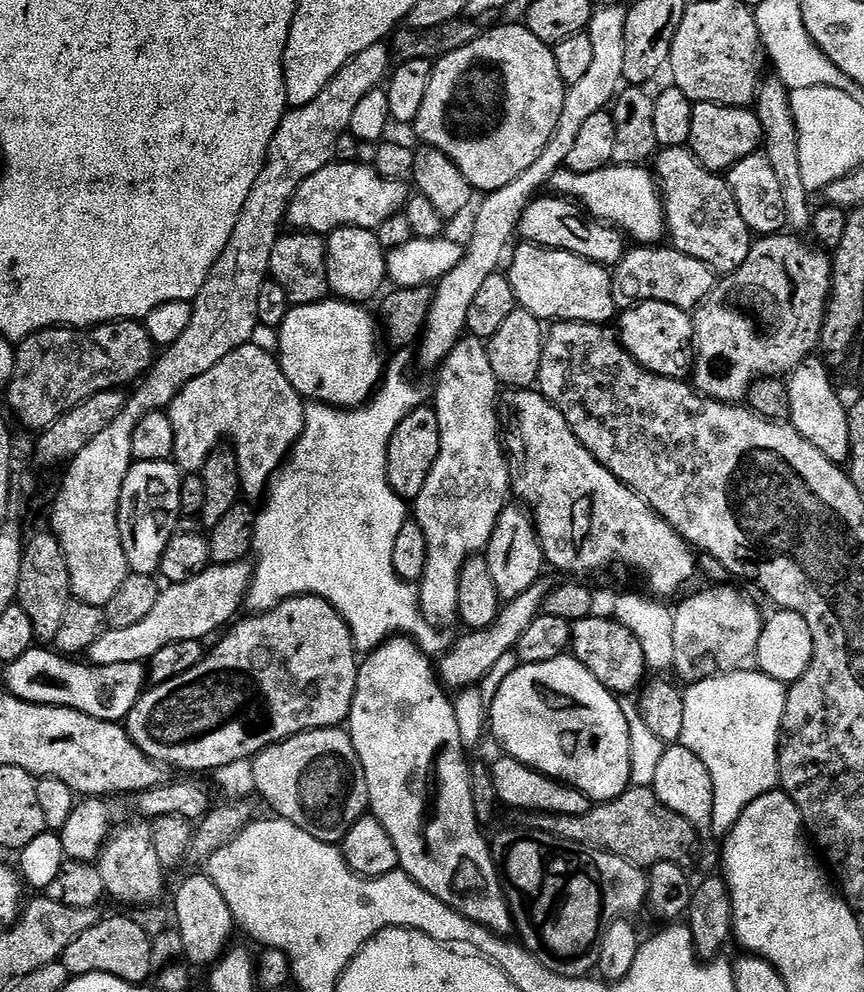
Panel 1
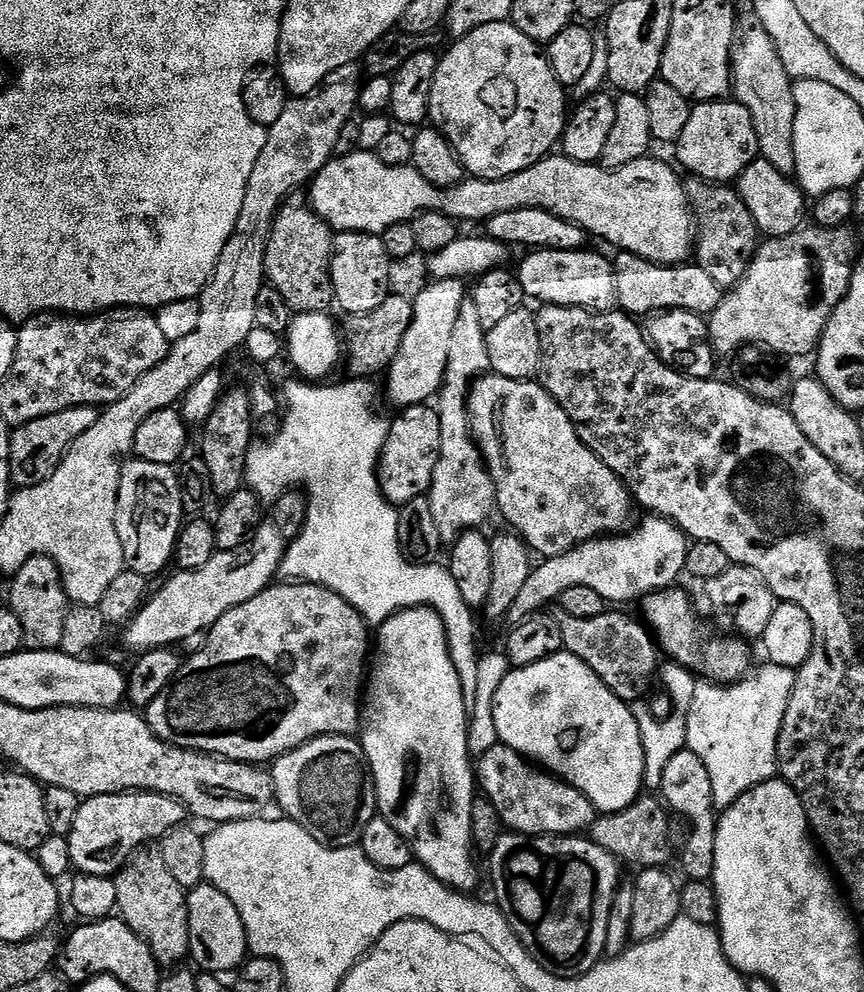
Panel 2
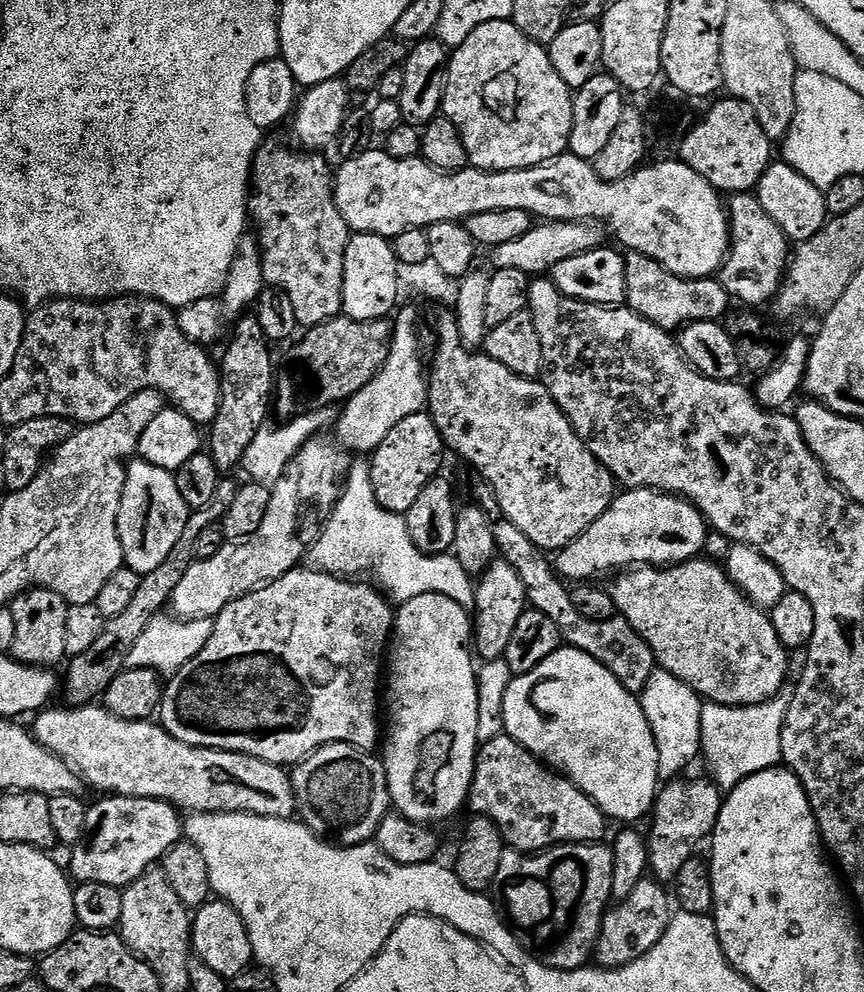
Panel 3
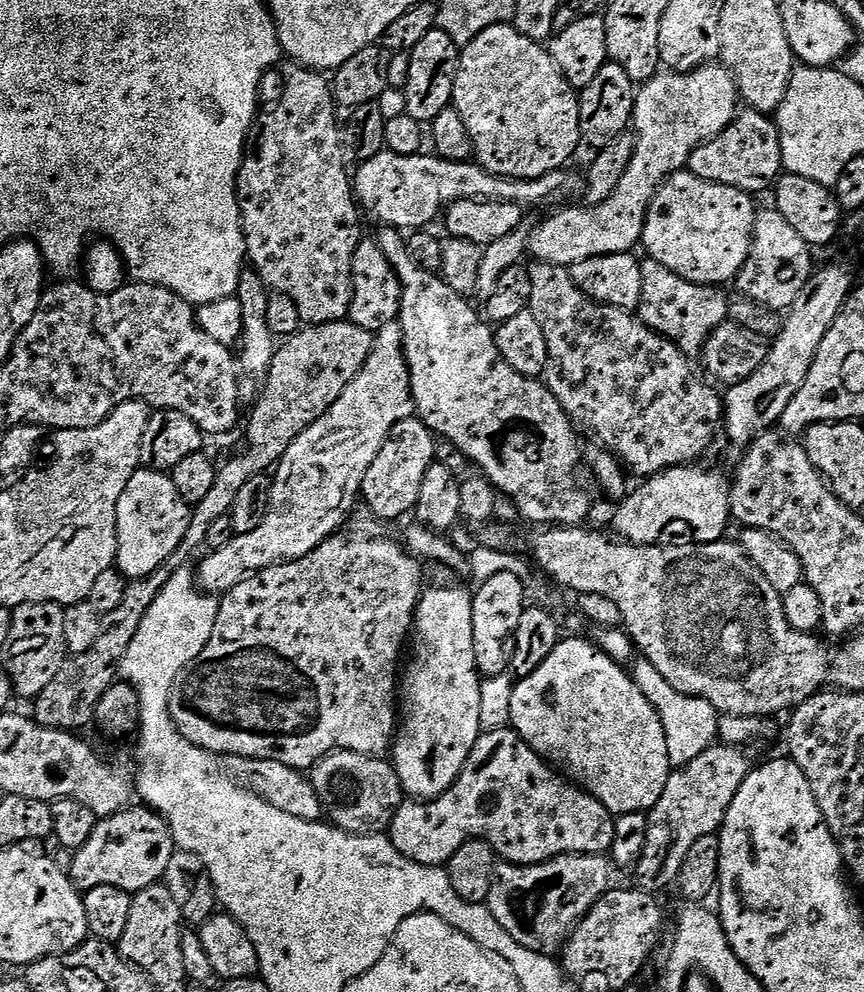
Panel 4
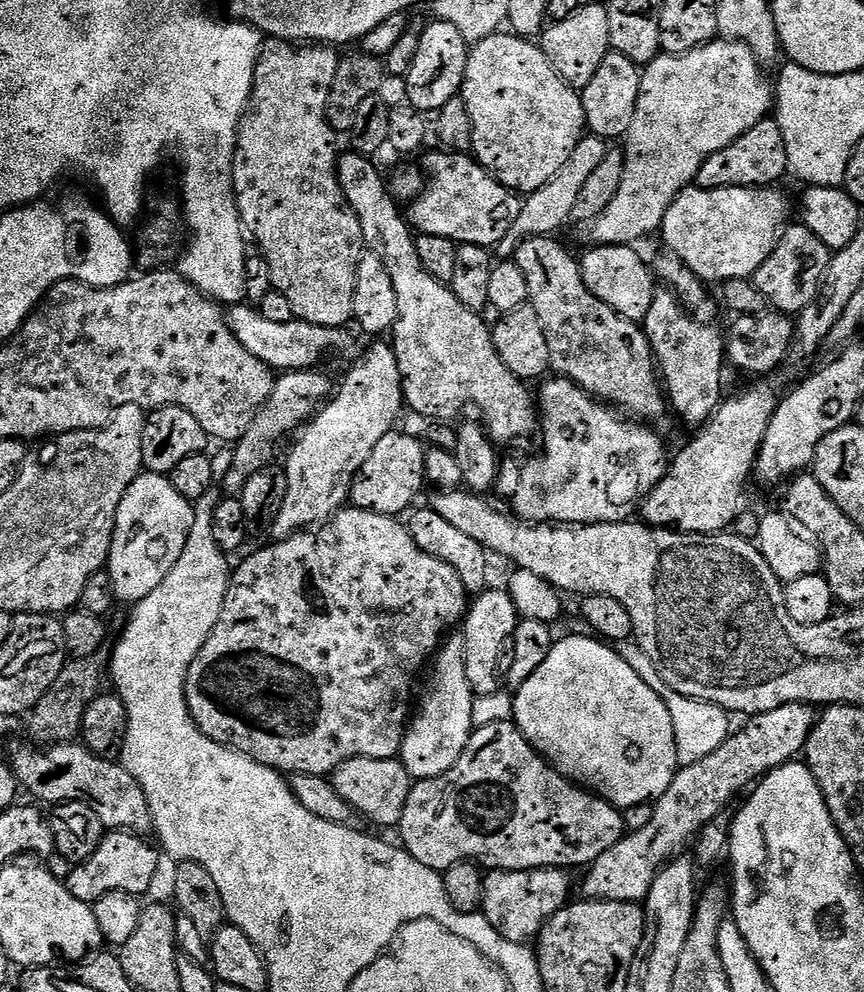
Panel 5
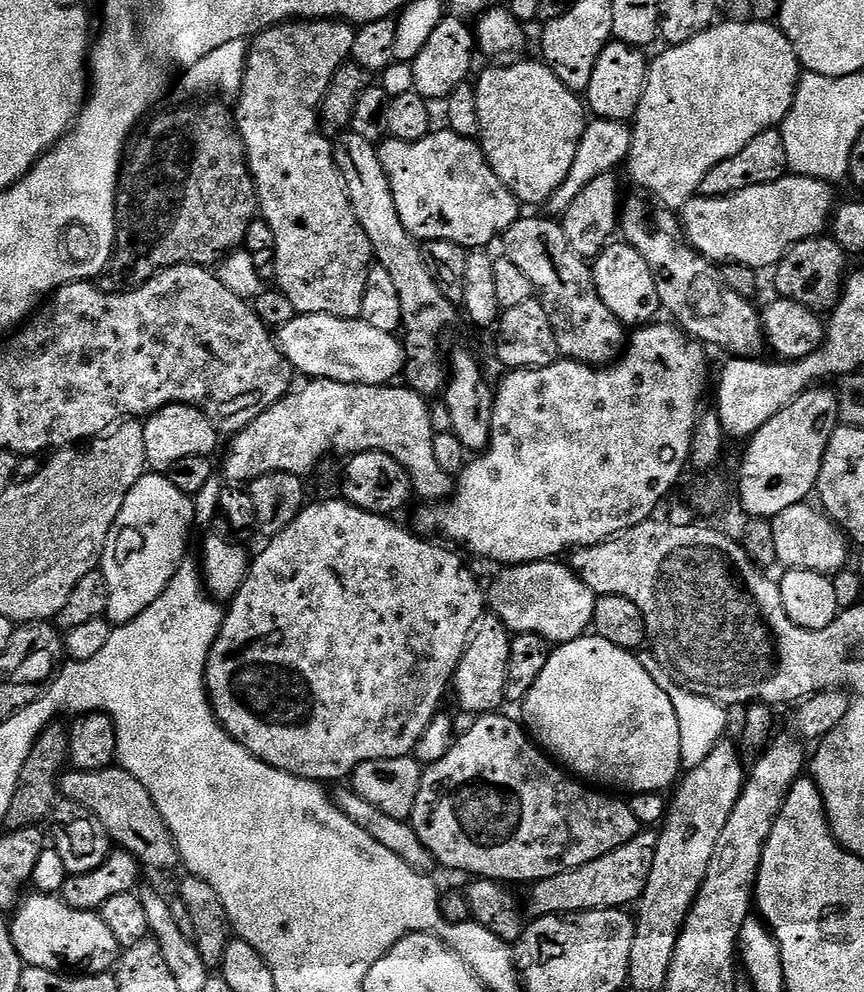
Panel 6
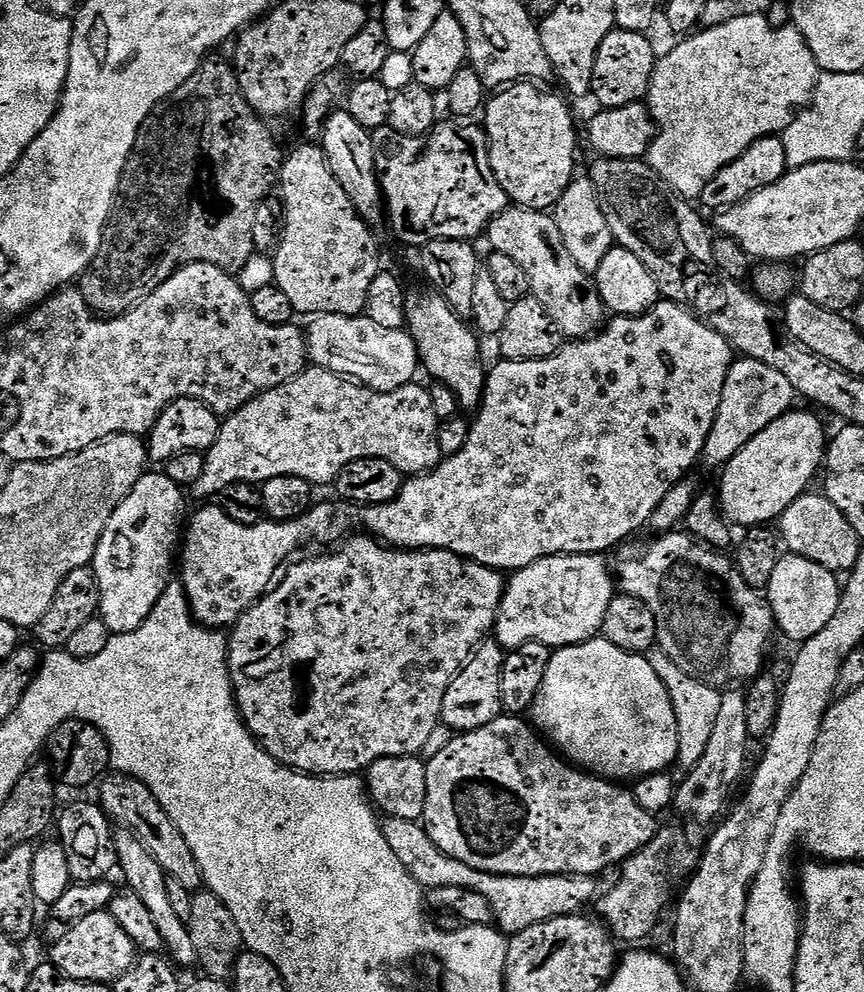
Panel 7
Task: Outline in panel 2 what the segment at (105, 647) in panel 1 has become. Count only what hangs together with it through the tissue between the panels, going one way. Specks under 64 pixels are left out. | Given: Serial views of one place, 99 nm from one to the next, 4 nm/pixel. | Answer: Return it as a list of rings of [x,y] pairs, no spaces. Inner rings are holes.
[[[292,498],[277,500],[274,511],[277,522],[285,529],[276,528],[271,518],[265,519],[256,535],[238,546],[238,550],[217,550],[202,570],[177,571],[176,576],[170,577],[157,593],[155,591],[145,601],[140,612],[128,621],[123,629],[125,646],[147,650],[183,645],[191,636],[207,633],[218,618],[234,610],[234,606],[242,606],[242,602],[250,602],[250,598],[265,592],[277,579],[280,564],[288,550],[290,534],[297,531],[302,516],[301,505],[299,508]]]

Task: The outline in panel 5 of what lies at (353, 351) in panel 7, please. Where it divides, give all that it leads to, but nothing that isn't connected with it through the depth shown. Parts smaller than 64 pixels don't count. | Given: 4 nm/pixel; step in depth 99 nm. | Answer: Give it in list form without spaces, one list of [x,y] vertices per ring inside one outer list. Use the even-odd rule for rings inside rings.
[[[247,303],[238,304],[227,309],[228,325],[232,333],[254,354],[254,358],[261,360],[273,370],[312,370],[323,356],[331,352],[344,352],[351,346],[352,340],[347,336],[344,328],[327,328],[314,326],[304,320],[291,320],[290,322],[266,322],[255,307]]]

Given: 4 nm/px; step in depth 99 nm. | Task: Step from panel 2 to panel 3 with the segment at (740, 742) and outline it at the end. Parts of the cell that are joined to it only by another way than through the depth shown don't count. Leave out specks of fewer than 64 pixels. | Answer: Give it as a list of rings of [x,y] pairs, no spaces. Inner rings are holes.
[[[781,694],[754,706],[726,706],[705,703],[702,710],[702,760],[708,763],[711,779],[717,788],[731,790],[746,778],[781,763],[782,726],[789,697]]]

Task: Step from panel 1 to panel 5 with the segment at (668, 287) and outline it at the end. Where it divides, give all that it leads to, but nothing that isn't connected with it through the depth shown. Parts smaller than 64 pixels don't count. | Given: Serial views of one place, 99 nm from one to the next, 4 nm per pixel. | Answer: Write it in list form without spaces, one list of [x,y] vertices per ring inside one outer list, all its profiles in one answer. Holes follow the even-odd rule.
[[[671,290],[657,291],[655,301],[650,308],[650,314],[642,321],[644,333],[652,347],[652,355],[658,365],[659,375],[662,377],[663,387],[666,389],[670,408],[680,415],[680,420],[692,430],[700,430],[712,421],[712,416],[720,409],[726,399],[724,392],[724,368],[726,357],[724,355],[725,337],[715,328],[715,323],[697,320],[685,308],[684,303],[672,293]]]

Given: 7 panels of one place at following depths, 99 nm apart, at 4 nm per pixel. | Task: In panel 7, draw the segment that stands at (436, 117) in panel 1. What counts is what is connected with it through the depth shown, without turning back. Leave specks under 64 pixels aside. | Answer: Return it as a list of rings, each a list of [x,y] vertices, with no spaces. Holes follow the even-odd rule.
[[[532,82],[511,85],[493,96],[483,109],[482,127],[488,133],[494,178],[498,178],[513,205],[539,212],[555,209],[578,172],[576,120],[568,109],[569,101]]]

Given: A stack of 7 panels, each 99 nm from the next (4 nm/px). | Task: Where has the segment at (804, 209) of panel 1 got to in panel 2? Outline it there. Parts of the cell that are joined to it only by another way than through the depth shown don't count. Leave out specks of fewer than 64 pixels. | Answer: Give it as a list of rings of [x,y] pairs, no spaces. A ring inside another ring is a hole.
[[[753,26],[748,33],[741,35],[738,40],[738,51],[732,62],[732,82],[735,99],[739,100],[746,110],[756,120],[758,130],[758,146],[763,159],[774,166],[782,174],[792,176],[796,170],[794,162],[794,118],[796,103],[792,93],[793,79],[788,76],[778,50],[766,34],[766,30]]]

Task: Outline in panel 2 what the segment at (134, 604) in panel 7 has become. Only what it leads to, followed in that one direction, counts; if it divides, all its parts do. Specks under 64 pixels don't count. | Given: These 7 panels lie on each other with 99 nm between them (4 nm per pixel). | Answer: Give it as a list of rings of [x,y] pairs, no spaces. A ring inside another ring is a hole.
[[[132,458],[121,467],[116,525],[127,571],[155,578],[173,559],[176,539],[185,520],[180,478],[173,465]]]

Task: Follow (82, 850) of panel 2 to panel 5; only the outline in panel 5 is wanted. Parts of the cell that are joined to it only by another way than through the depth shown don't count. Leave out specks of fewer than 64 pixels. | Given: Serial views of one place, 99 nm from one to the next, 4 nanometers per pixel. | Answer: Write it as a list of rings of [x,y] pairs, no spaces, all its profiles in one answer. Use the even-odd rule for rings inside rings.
[[[109,831],[98,850],[94,850],[92,857],[75,865],[71,869],[72,873],[66,876],[70,894],[74,894],[74,898],[78,898],[82,903],[91,905],[111,892],[125,892],[137,898],[143,897],[143,892],[151,890],[152,883],[160,872],[161,856],[155,843],[147,844],[144,840],[147,839],[134,832]]]

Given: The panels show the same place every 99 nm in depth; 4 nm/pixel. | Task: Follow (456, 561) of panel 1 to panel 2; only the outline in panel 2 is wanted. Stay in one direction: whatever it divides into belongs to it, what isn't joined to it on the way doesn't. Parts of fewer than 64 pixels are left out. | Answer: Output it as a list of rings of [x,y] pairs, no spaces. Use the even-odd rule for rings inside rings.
[[[471,298],[465,299],[462,310],[458,312],[458,323],[454,325],[452,341],[450,341],[450,362],[446,362],[444,385],[440,387],[438,399],[434,404],[436,413],[440,415],[442,438],[440,439],[438,466],[434,470],[432,488],[427,494],[430,510],[434,513],[434,522],[438,525],[438,534],[441,541],[448,546],[455,544],[456,539],[464,532],[470,532],[484,526],[480,524],[486,523],[491,518],[492,512],[494,516],[497,511],[496,483],[492,480],[492,475],[488,473],[484,455],[480,453],[480,447],[472,436],[472,422],[468,417],[468,395],[470,390],[480,377],[489,375],[490,372],[490,354],[486,350],[487,337],[488,334],[482,326],[476,305]]]

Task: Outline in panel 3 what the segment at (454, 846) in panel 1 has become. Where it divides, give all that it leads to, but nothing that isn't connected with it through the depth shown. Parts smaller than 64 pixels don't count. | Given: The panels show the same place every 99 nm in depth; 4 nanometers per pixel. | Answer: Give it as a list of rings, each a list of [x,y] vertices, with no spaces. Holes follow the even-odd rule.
[[[426,594],[413,600],[403,601],[395,609],[394,627],[390,637],[390,651],[386,656],[386,720],[392,725],[387,725],[386,739],[383,741],[382,759],[386,770],[386,782],[388,783],[388,793],[392,799],[392,808],[401,816],[405,816],[411,824],[423,824],[425,826],[437,826],[443,820],[452,820],[463,809],[468,802],[468,792],[472,788],[472,779],[476,769],[476,754],[480,740],[478,738],[478,684],[477,665],[472,665],[474,652],[470,645],[474,640],[474,620],[469,609],[458,606],[445,596],[438,594]]]

